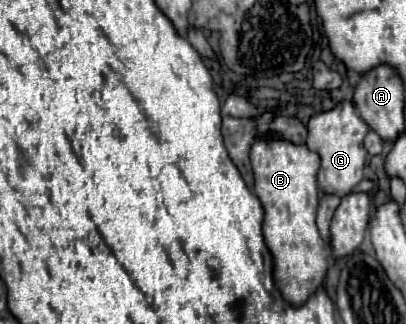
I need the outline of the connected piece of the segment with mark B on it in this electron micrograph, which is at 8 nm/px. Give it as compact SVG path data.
M266 131L256 135L250 161L254 171L254 193L266 211L262 233L274 257L276 285L288 303L302 305L324 283L328 271L328 247L316 229L320 157L306 145L296 145Z

